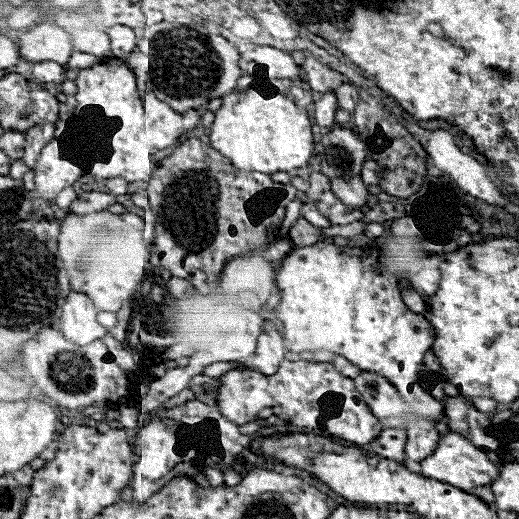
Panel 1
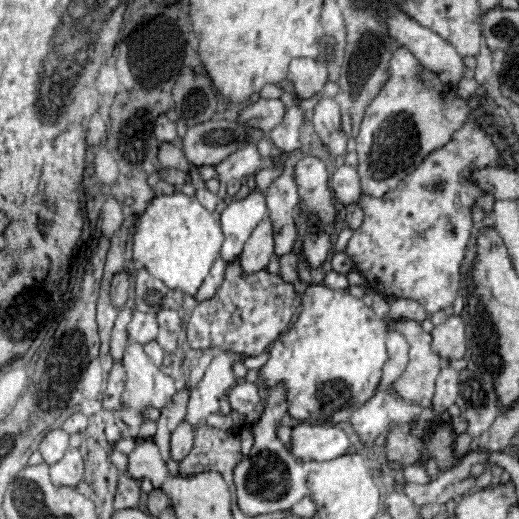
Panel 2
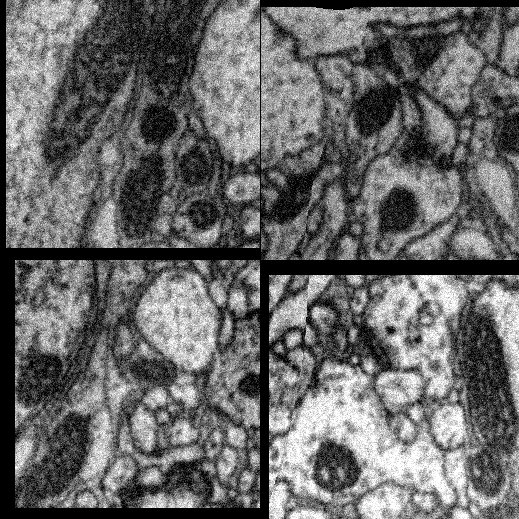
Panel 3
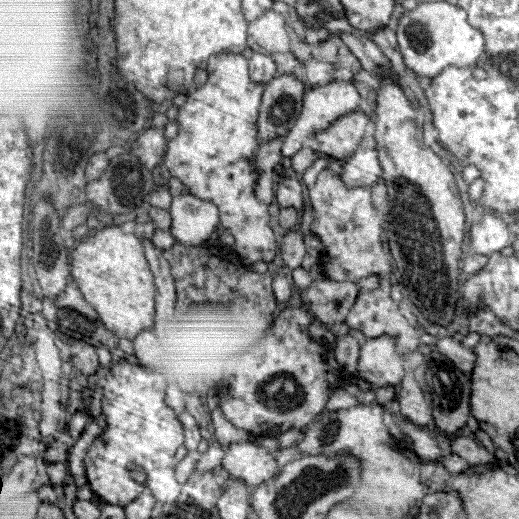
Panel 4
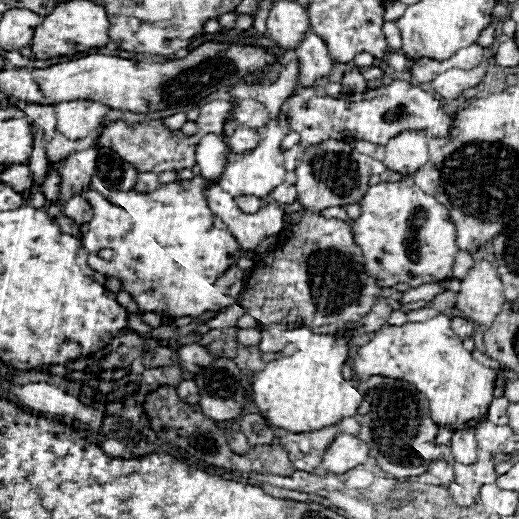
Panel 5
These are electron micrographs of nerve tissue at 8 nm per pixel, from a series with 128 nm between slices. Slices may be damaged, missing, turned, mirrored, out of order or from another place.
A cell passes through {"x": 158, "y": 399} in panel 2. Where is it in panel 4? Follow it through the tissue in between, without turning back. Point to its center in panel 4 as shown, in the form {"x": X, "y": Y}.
{"x": 86, "y": 361}

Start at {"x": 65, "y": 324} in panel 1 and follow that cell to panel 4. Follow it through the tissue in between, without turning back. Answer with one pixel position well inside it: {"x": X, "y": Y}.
{"x": 380, "y": 363}

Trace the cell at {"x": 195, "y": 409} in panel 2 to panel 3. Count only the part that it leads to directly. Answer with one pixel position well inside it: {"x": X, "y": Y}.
{"x": 227, "y": 462}

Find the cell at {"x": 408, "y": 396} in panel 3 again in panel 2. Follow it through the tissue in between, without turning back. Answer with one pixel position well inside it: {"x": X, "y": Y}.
{"x": 401, "y": 310}

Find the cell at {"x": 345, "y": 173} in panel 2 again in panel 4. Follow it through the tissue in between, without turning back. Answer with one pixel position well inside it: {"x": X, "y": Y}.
{"x": 290, "y": 194}

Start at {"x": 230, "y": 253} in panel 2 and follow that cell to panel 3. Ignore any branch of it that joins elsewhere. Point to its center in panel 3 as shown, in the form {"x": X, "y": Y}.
{"x": 254, "y": 288}

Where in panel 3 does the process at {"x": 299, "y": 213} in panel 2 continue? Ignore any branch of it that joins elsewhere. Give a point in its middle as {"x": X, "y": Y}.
{"x": 313, "y": 224}

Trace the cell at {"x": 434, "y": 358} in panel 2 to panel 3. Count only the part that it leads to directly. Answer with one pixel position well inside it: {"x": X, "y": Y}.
{"x": 341, "y": 425}

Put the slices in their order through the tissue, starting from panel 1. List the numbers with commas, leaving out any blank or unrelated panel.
1, 5, 4, 3, 2

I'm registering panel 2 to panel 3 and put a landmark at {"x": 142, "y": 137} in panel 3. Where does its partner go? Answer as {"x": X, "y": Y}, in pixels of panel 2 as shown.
{"x": 143, "y": 65}

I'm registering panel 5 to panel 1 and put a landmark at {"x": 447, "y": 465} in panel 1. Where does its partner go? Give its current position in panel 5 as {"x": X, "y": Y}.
{"x": 29, "y": 138}

